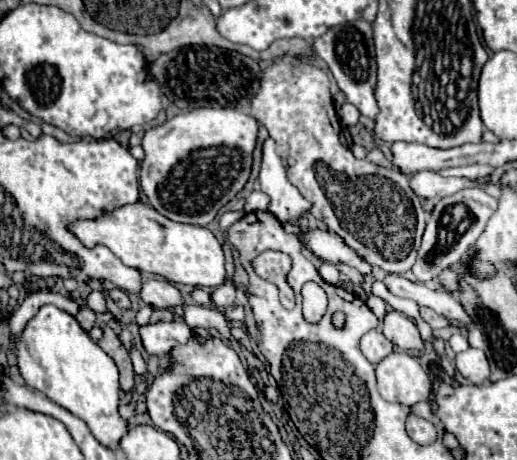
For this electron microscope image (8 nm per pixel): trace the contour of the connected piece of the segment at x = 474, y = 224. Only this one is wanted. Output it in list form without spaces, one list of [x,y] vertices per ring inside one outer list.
[[[468,187],[468,189],[462,189],[460,193],[440,199],[434,205],[434,209],[426,221],[422,245],[418,249],[418,257],[412,267],[412,273],[416,275],[416,279],[426,283],[426,281],[438,277],[450,265],[458,263],[466,255],[466,251],[476,243],[476,239],[484,231],[488,219],[494,215],[496,207],[498,207],[496,199],[490,197],[488,193],[484,193],[480,187]]]

